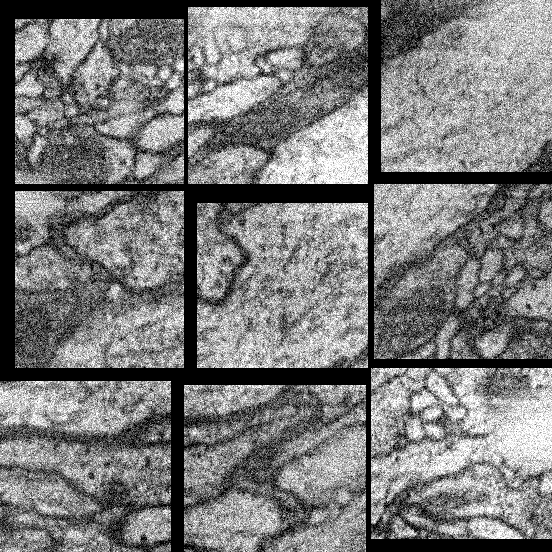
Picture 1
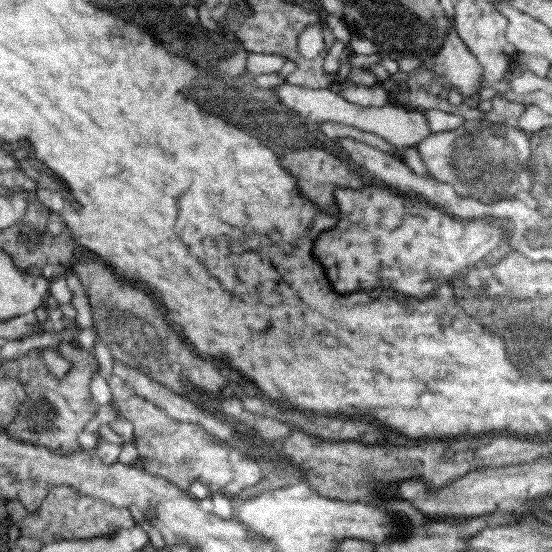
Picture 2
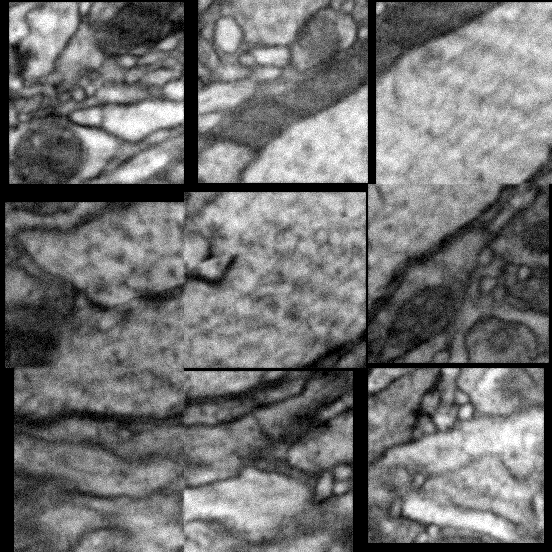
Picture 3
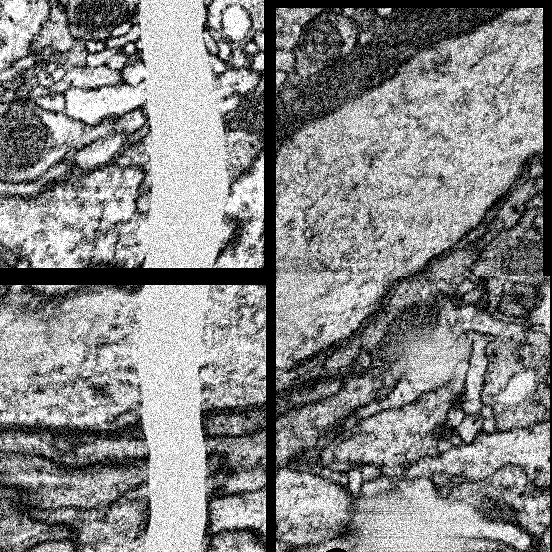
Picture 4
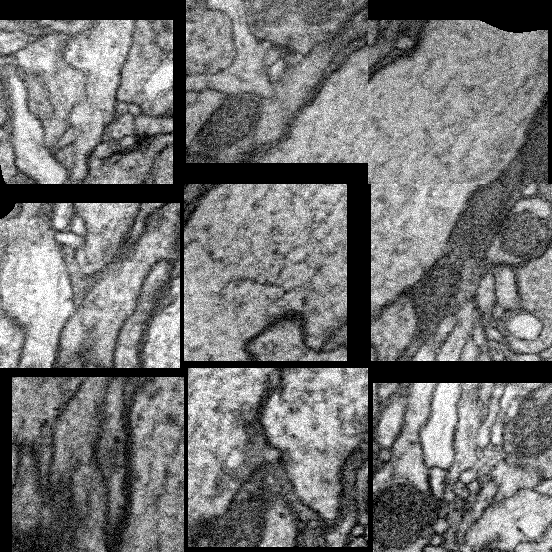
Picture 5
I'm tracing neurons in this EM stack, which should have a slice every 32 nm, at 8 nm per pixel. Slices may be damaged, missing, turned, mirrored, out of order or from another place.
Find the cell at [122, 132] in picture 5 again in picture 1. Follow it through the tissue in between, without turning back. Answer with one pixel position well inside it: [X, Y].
[434, 431]

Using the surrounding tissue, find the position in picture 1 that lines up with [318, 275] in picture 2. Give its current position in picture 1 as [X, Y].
[237, 281]

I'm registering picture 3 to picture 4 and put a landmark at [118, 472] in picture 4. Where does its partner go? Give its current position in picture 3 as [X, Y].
[172, 459]

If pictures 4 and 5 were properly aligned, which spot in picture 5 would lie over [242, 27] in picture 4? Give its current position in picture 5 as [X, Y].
[519, 319]

